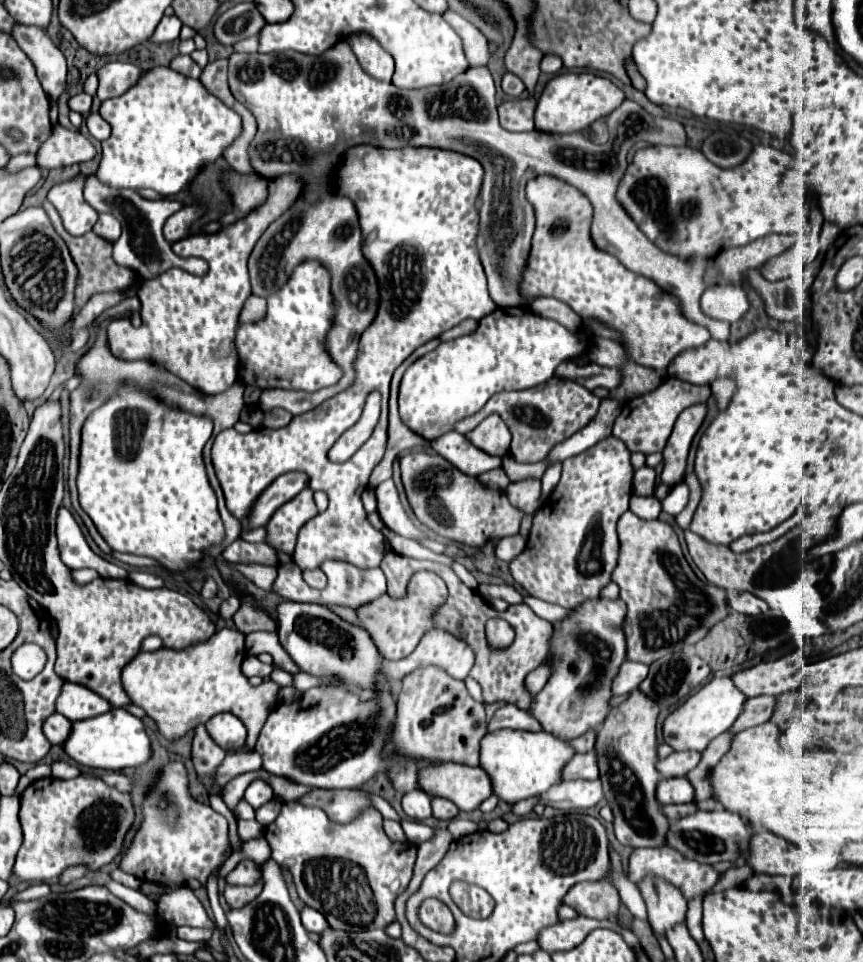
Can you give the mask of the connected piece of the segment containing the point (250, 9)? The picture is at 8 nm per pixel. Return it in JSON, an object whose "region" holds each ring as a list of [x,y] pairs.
{"region":[[[242,2],[228,8],[214,22],[214,38],[224,46],[234,46],[236,42],[258,34],[266,20],[256,10],[254,2]]]}

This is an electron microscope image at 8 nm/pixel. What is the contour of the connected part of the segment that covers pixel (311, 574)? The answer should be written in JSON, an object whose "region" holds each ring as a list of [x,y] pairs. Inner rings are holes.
{"region":[[[316,568],[316,570],[304,570],[304,580],[306,580],[312,588],[318,588],[318,590],[326,588],[326,574],[324,574],[320,568]]]}

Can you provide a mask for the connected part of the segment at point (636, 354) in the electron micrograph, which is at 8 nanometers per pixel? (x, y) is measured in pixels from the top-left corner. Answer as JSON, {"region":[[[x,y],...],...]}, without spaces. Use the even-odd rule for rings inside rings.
{"region":[[[536,176],[528,181],[525,191],[528,201],[534,207],[536,228],[531,241],[528,266],[522,274],[524,280],[520,282],[520,294],[524,294],[524,298],[534,300],[540,296],[552,296],[566,302],[582,320],[598,320],[604,326],[610,326],[612,330],[620,332],[620,344],[628,348],[628,354],[636,364],[656,370],[668,368],[670,360],[674,360],[676,354],[680,354],[682,350],[696,348],[702,342],[710,340],[710,332],[704,326],[690,322],[682,314],[682,308],[678,306],[680,302],[672,294],[664,292],[650,278],[630,272],[614,256],[594,246],[590,238],[592,206],[580,190],[554,176]]]}

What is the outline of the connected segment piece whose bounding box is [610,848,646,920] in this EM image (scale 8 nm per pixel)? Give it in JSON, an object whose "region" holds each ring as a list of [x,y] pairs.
{"region":[[[610,848],[610,862],[612,862],[612,884],[618,888],[622,902],[628,906],[628,910],[630,910],[636,918],[646,920],[644,900],[642,900],[638,888],[626,878],[626,874],[624,874],[624,870],[622,870],[620,854],[614,852],[614,848]]]}

